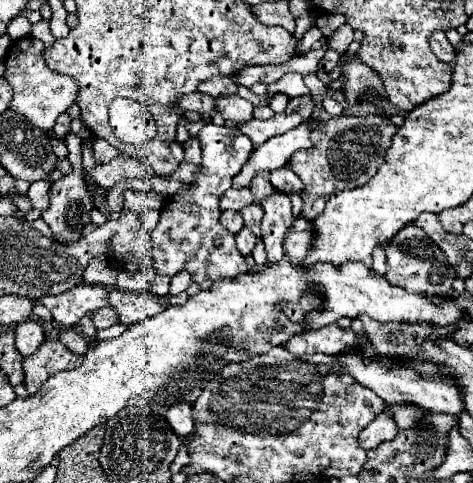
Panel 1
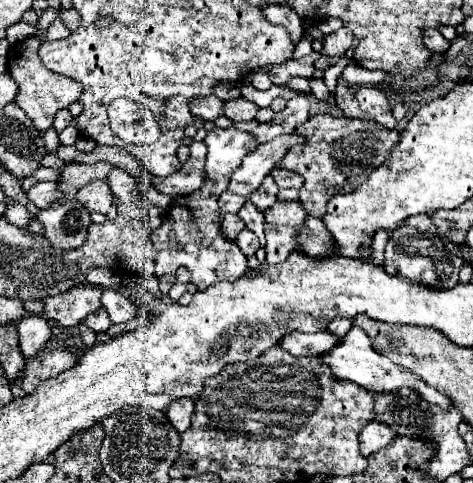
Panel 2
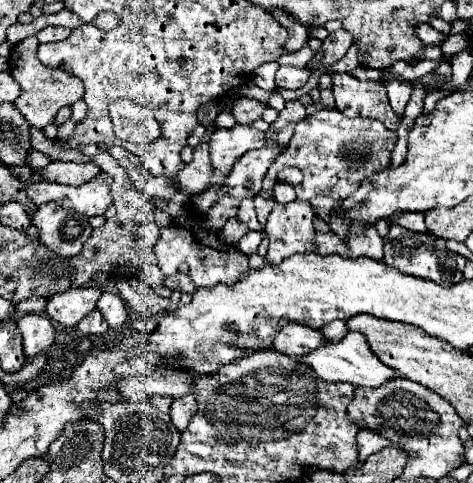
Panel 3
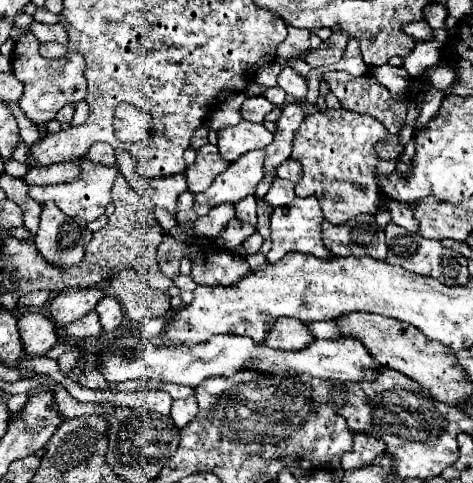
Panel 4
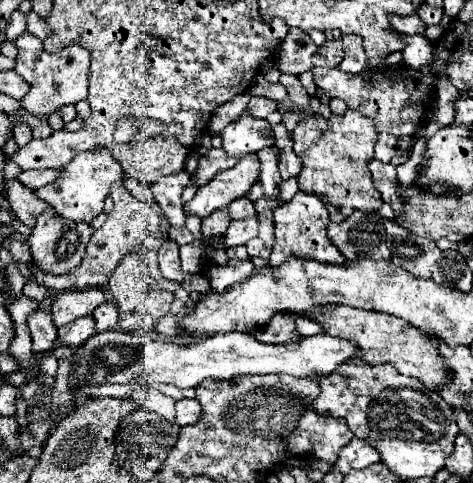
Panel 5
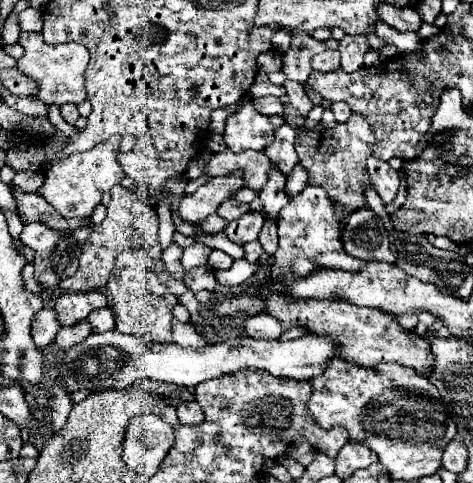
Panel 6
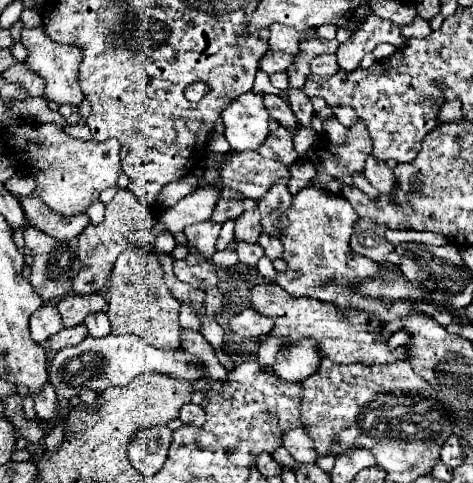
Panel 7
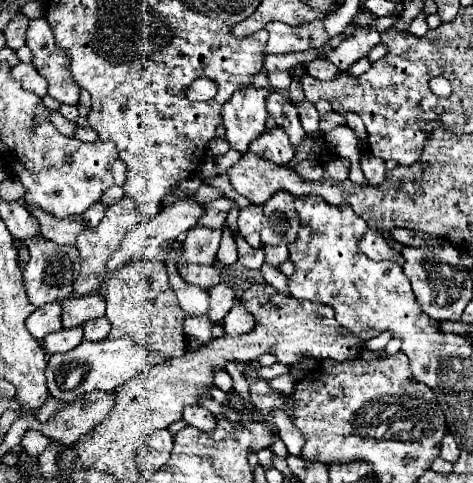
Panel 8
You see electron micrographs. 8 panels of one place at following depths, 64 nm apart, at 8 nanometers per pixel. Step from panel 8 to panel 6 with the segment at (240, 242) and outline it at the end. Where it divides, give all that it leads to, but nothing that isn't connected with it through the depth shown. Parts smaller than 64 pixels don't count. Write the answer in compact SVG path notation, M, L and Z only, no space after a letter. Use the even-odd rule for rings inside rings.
M256 240L256 242L248 242L248 244L244 244L244 258L246 258L248 262L254 262L254 264L256 264L262 252L264 252L264 250L262 250L262 246L260 246L258 240Z

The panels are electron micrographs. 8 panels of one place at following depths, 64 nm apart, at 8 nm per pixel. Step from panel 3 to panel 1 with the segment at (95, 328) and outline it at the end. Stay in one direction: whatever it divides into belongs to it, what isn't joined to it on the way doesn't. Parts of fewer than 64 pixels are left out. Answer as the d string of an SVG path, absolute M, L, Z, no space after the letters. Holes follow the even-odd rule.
M110 306L100 308L100 310L94 312L94 316L92 316L92 324L96 326L96 330L110 328L110 326L116 324L116 322L118 322L118 316L116 316L116 312L114 312Z

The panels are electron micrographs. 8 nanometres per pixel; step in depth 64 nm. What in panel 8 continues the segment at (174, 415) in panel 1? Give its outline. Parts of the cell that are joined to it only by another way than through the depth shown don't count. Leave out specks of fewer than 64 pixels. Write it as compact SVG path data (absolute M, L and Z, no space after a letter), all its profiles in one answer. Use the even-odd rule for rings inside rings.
M188 406L184 408L184 416L182 416L190 426L202 430L202 432L212 432L212 428L216 428L216 416L212 412L208 412L202 406Z

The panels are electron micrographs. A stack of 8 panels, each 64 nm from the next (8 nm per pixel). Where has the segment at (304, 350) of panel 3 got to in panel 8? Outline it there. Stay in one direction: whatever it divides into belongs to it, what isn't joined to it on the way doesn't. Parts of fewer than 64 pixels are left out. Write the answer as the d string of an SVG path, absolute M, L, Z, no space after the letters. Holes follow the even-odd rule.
M236 304L220 322L220 326L224 328L226 336L234 336L234 334L244 334L250 332L254 328L254 318L252 314L248 314L240 304Z

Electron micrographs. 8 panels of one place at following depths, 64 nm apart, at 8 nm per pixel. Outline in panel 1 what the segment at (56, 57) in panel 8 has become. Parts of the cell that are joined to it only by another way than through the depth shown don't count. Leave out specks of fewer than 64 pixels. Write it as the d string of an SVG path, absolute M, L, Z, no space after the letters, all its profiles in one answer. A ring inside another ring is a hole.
M26 36L22 40L16 40L8 48L6 58L4 58L4 66L6 66L4 78L14 88L10 108L24 114L40 130L48 132L48 130L52 130L58 114L66 112L76 102L80 88L70 76L62 76L62 74L52 72L42 58L42 50L44 50L44 44L34 36Z

